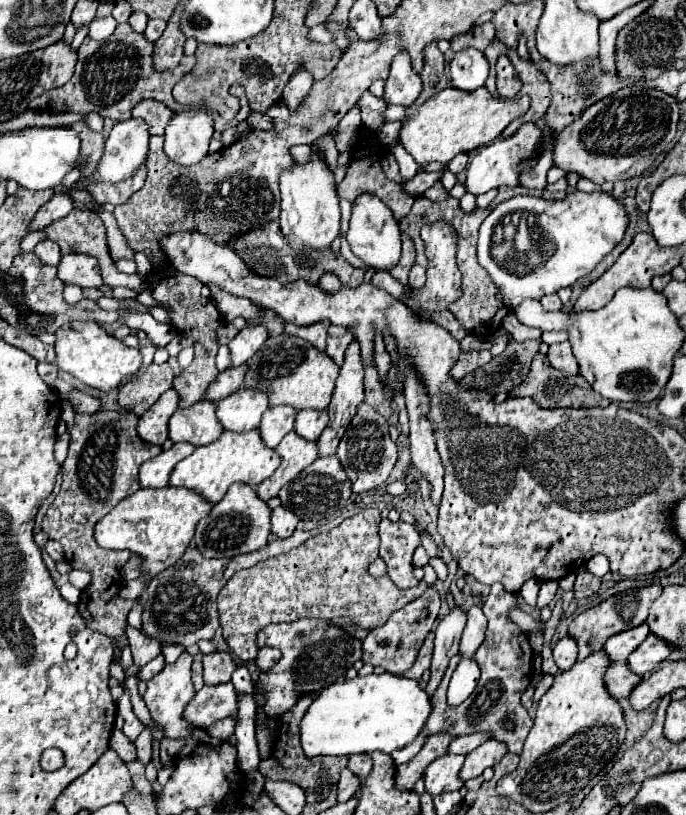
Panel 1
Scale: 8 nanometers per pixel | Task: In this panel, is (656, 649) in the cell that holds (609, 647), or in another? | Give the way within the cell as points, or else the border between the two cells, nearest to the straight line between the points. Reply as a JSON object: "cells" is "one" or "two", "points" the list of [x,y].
{"cells":"two","points":[[627,661],[628,656],[650,634]]}

